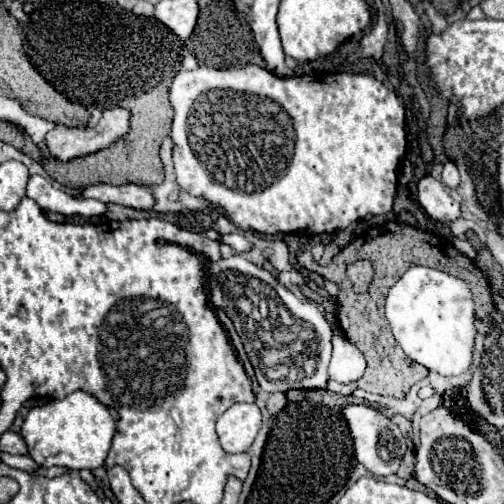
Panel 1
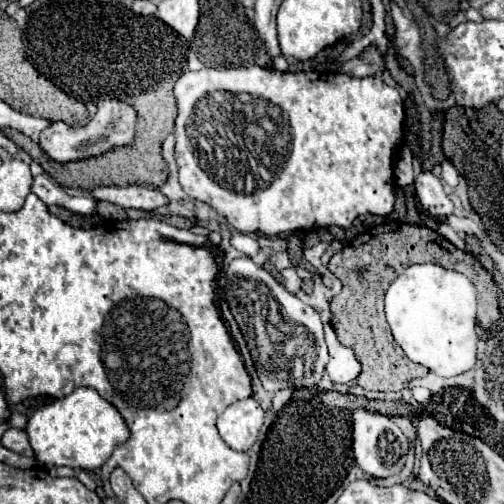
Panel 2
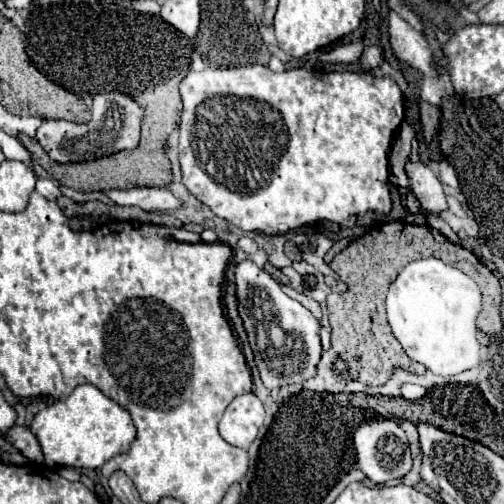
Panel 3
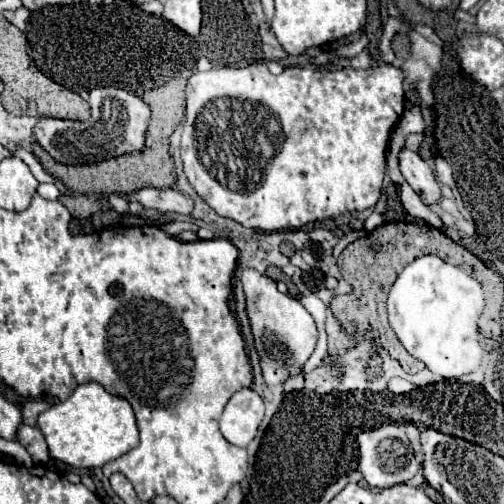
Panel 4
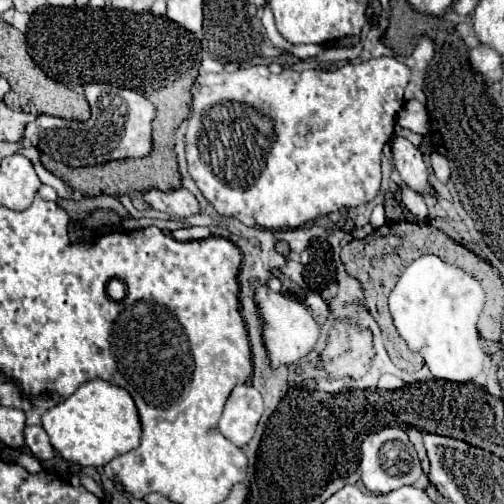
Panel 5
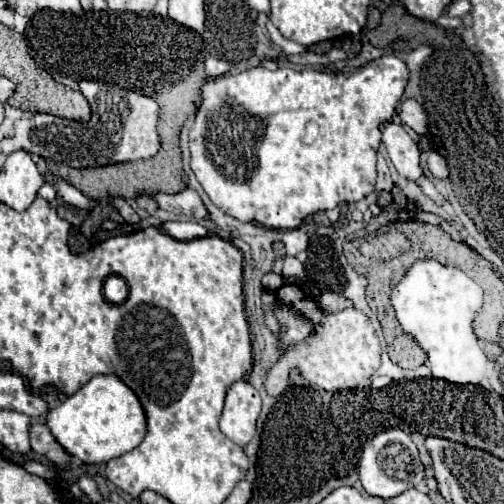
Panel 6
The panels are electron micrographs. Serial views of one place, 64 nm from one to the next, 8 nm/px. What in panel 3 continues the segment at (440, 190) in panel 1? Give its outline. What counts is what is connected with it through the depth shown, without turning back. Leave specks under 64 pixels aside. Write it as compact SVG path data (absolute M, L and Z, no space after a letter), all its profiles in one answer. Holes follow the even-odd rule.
M408 162L406 164L410 182L412 182L412 192L416 194L420 206L428 212L428 214L440 214L448 208L446 202L446 194L442 190L440 180L434 176L434 172L422 164L422 162Z

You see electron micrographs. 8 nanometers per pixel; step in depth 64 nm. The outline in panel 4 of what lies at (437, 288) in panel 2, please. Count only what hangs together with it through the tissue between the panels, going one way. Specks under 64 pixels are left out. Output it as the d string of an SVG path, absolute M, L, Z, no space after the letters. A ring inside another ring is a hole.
M422 256L410 262L396 278L390 294L388 294L388 318L390 326L396 332L398 340L406 348L406 352L420 362L426 364L426 368L438 376L444 378L458 378L462 374L468 374L476 370L482 364L482 346L480 346L480 332L476 326L476 320L484 308L484 296L482 286L468 274L464 274L458 266L446 264L438 256Z

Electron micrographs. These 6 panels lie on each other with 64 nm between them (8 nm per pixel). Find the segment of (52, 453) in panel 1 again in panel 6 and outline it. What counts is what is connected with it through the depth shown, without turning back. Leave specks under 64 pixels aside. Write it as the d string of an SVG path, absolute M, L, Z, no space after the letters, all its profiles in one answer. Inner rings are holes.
M94 376L74 396L48 410L46 426L70 456L78 456L86 464L102 464L134 450L146 432L140 400L116 376Z

